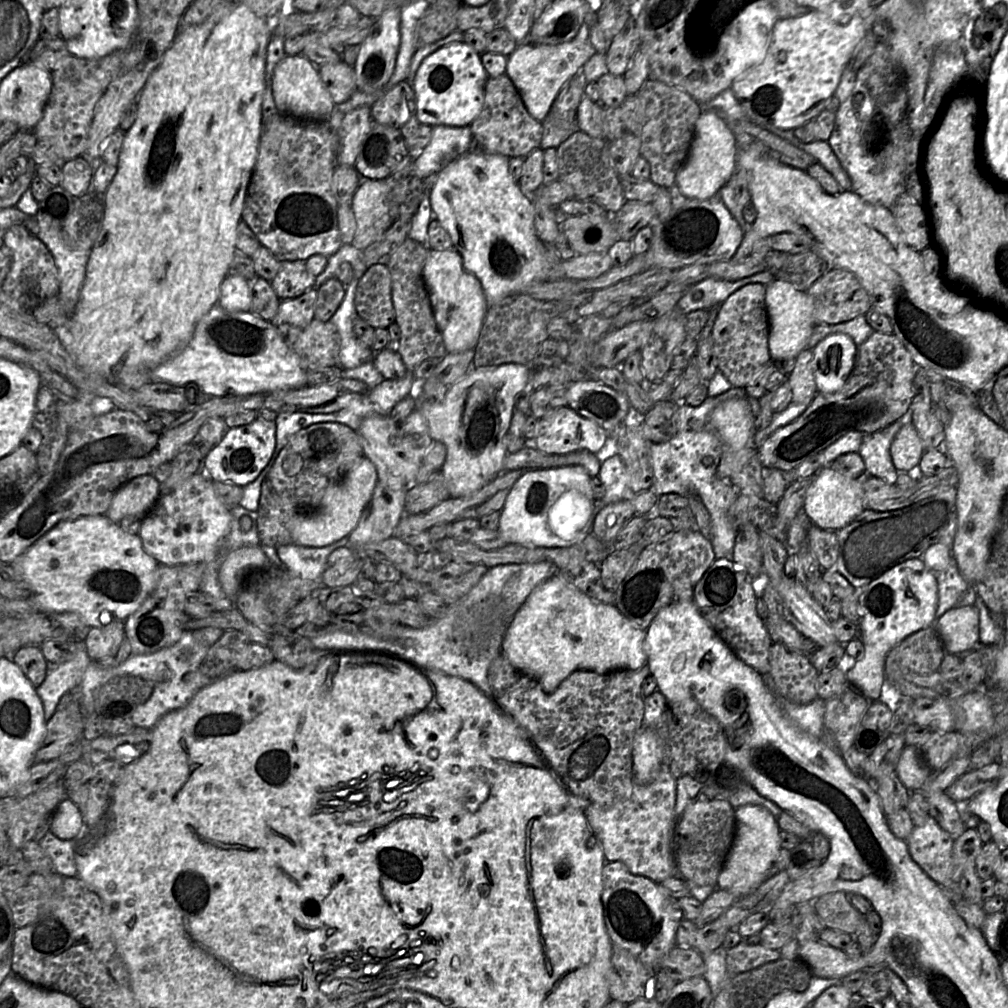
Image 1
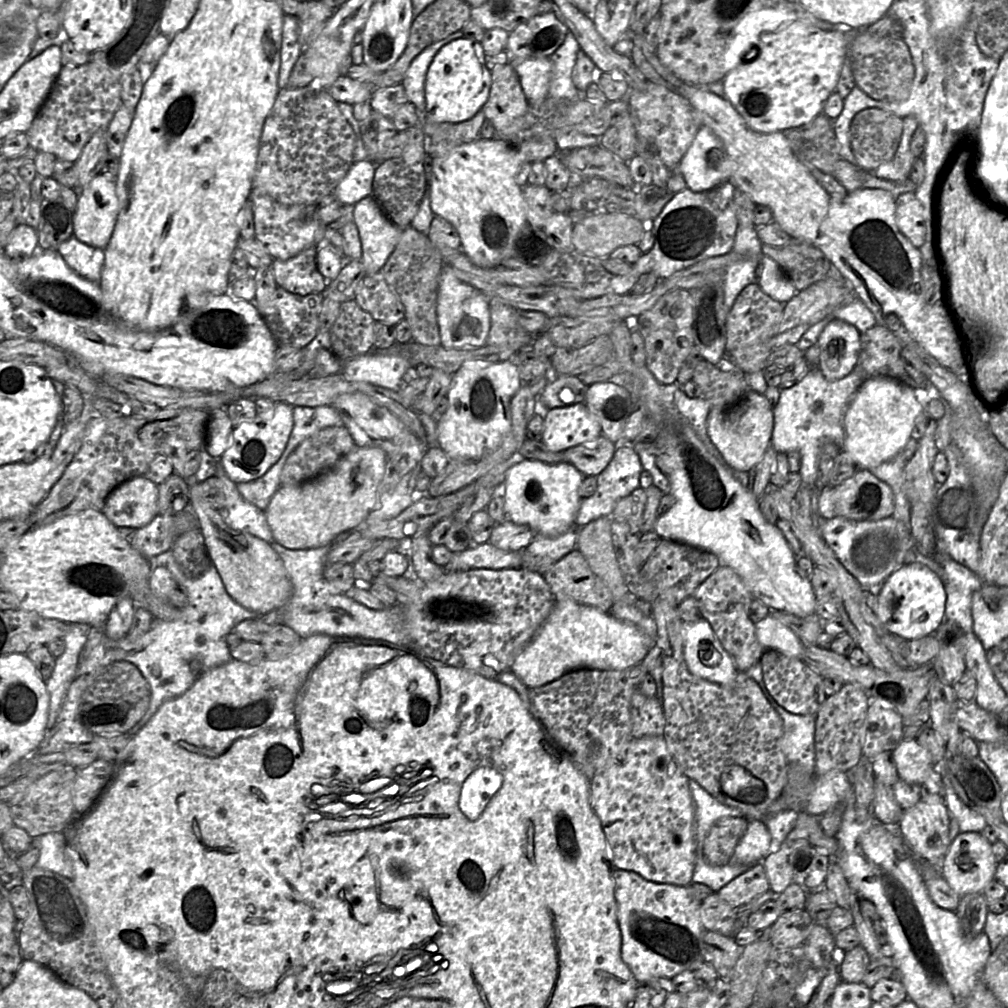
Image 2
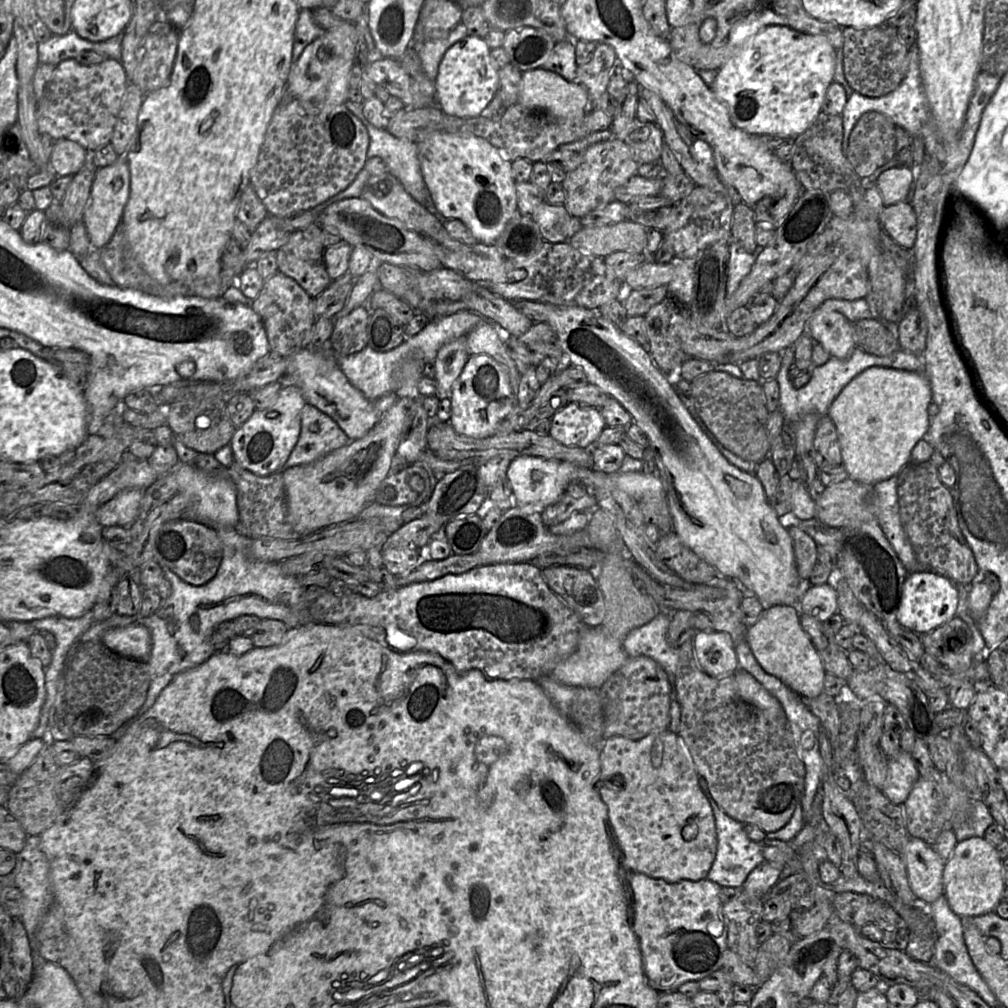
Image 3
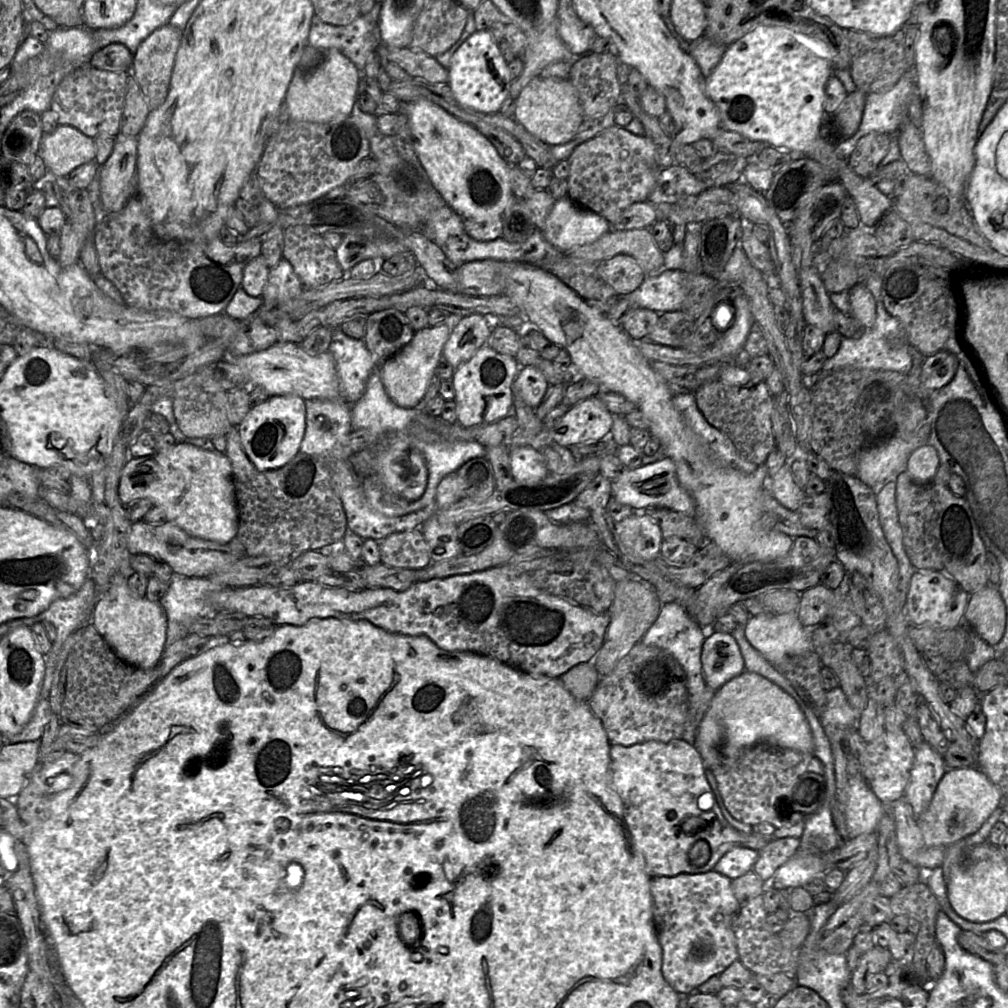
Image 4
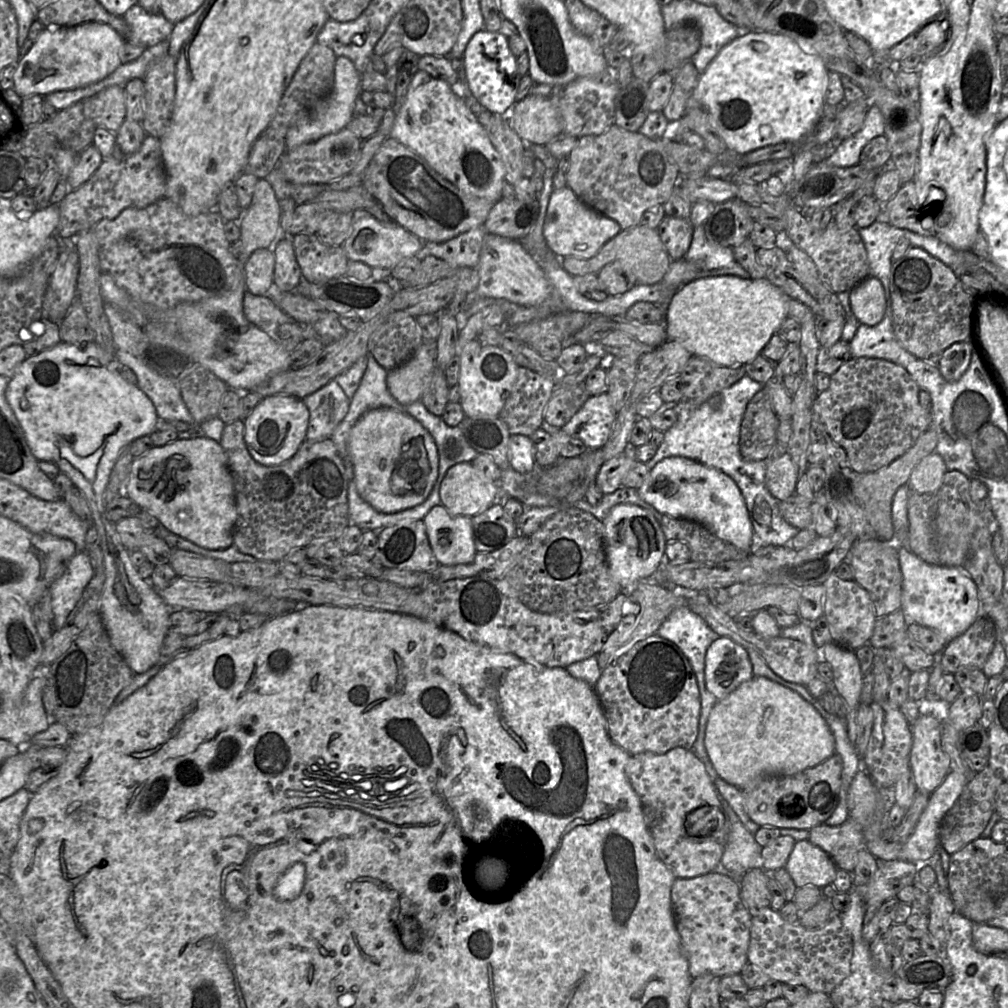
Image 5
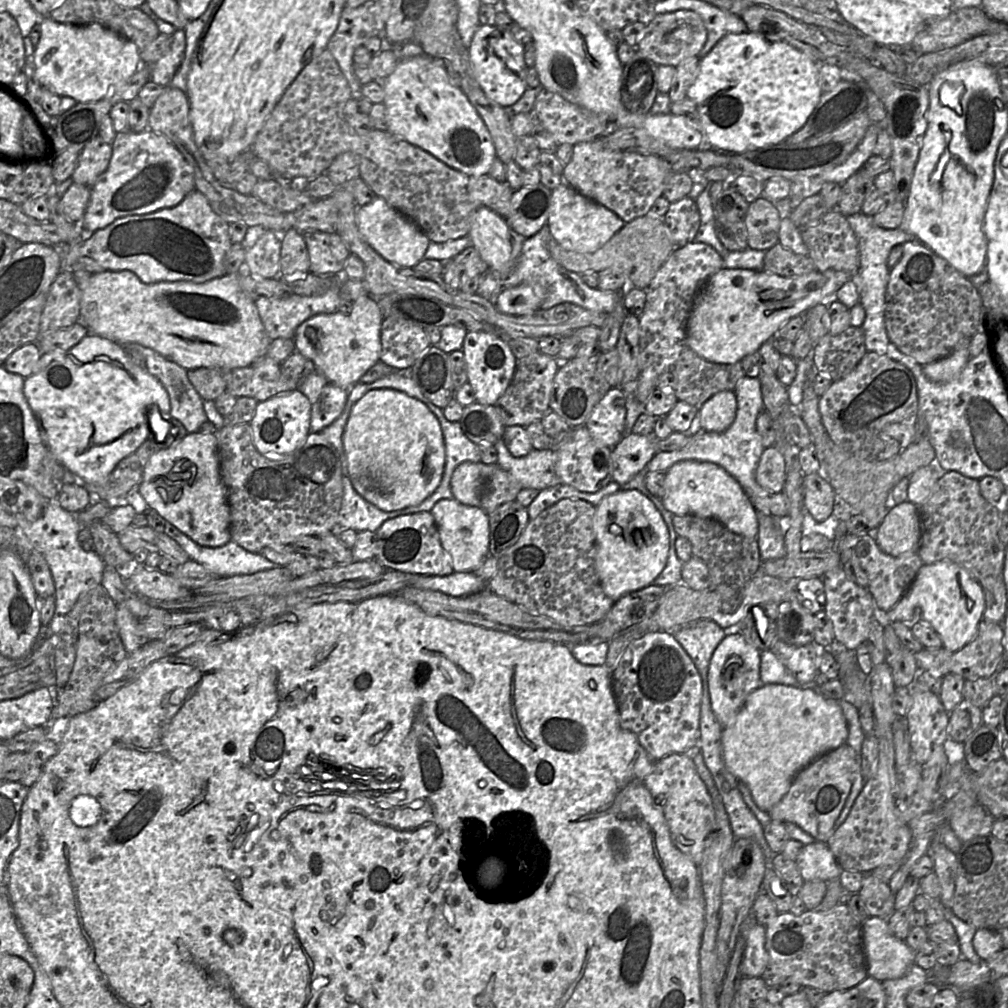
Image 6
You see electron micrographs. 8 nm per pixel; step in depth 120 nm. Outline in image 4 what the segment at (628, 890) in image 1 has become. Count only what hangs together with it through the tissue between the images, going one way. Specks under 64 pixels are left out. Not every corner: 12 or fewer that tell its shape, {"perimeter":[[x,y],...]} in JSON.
{"perimeter":[[715,870],[652,877],[679,994],[738,960],[741,905]]}

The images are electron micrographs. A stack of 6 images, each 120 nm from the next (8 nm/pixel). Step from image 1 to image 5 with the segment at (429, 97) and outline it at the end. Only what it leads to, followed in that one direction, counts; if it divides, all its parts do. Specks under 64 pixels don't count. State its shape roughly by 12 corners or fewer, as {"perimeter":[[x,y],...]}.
{"perimeter":[[481,29],[462,59],[465,84],[504,114],[521,75],[508,37]]}

